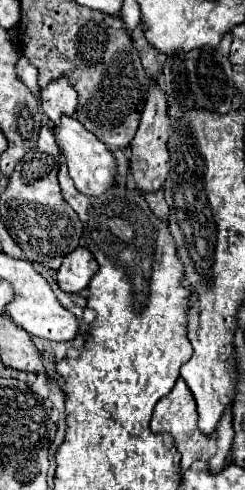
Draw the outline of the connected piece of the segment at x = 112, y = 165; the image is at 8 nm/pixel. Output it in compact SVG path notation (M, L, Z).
M63 117L61 125L55 127L55 139L57 143L61 143L61 151L67 159L67 167L69 167L69 175L77 187L79 193L83 195L91 195L91 197L101 197L107 189L111 189L115 185L115 177L117 177L117 159L113 157L113 153L93 135L89 133L77 119L73 117Z

